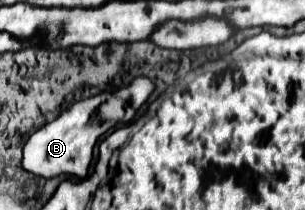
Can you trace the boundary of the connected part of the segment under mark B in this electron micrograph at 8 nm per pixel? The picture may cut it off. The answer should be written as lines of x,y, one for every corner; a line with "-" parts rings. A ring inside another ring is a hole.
101,93
97,97
77,101
67,111
63,111
55,121
47,123
39,131
35,131
23,147
23,169
37,175
37,177
43,177
43,179
51,179
51,177
57,177
57,175
83,179
89,171
89,165
91,165
91,159
93,159
93,147
95,147
97,139
103,133
107,133
111,127
117,125
115,121
107,121
103,125
91,125
93,113
109,97
111,95

